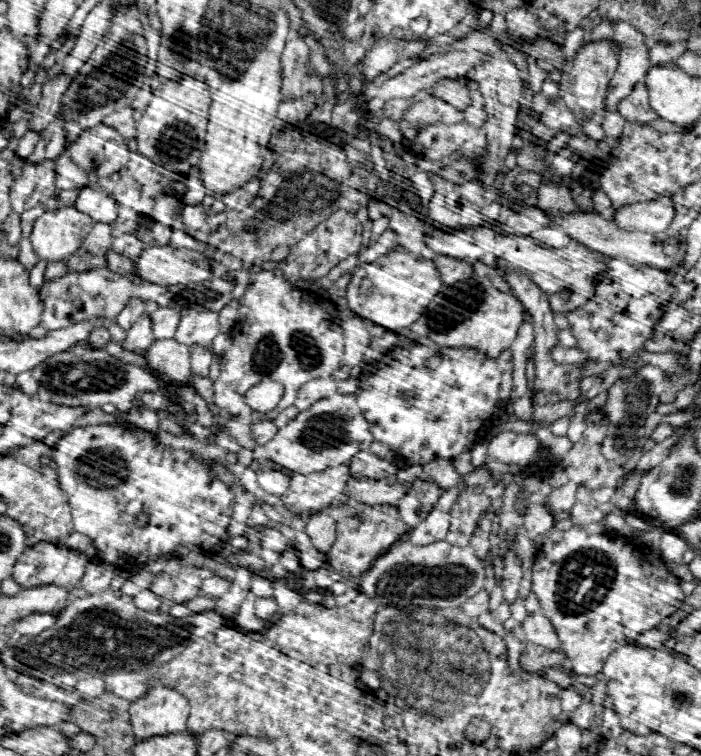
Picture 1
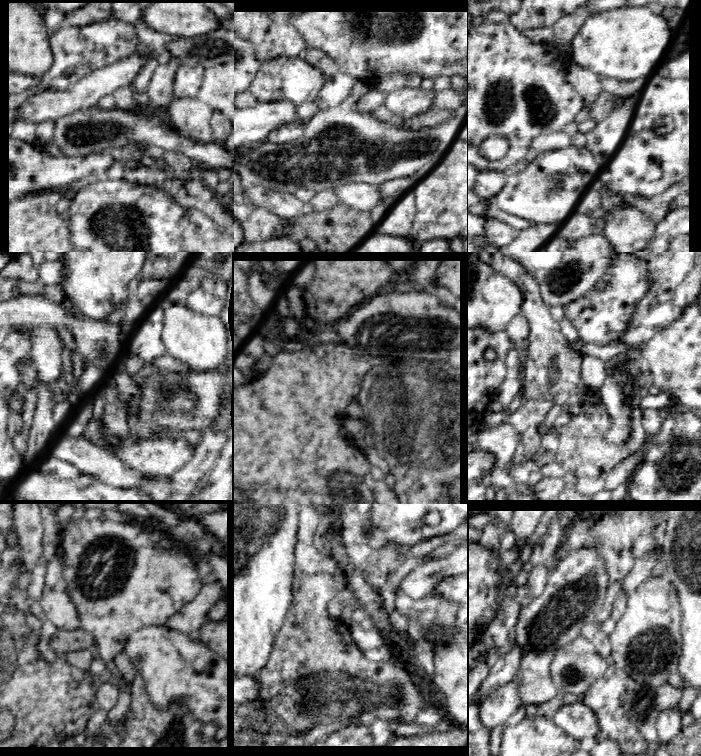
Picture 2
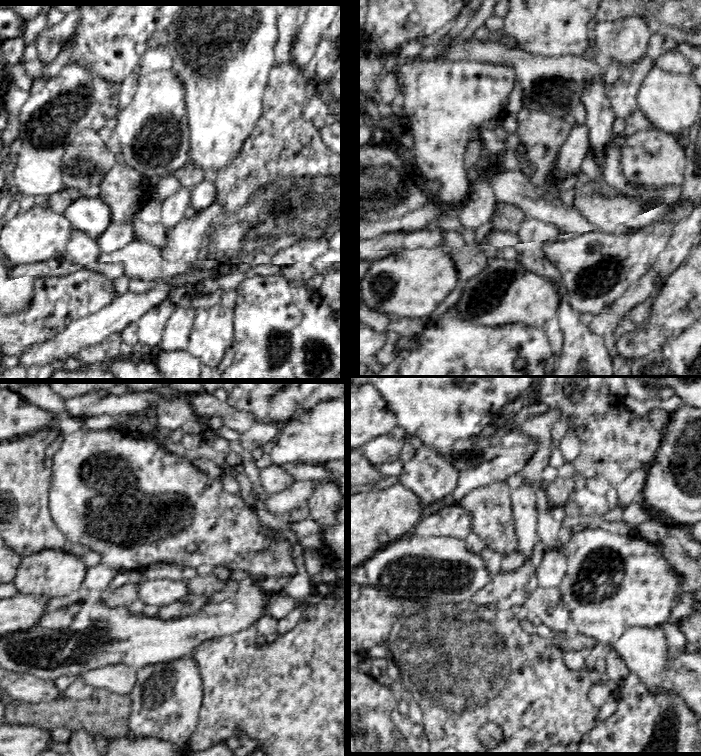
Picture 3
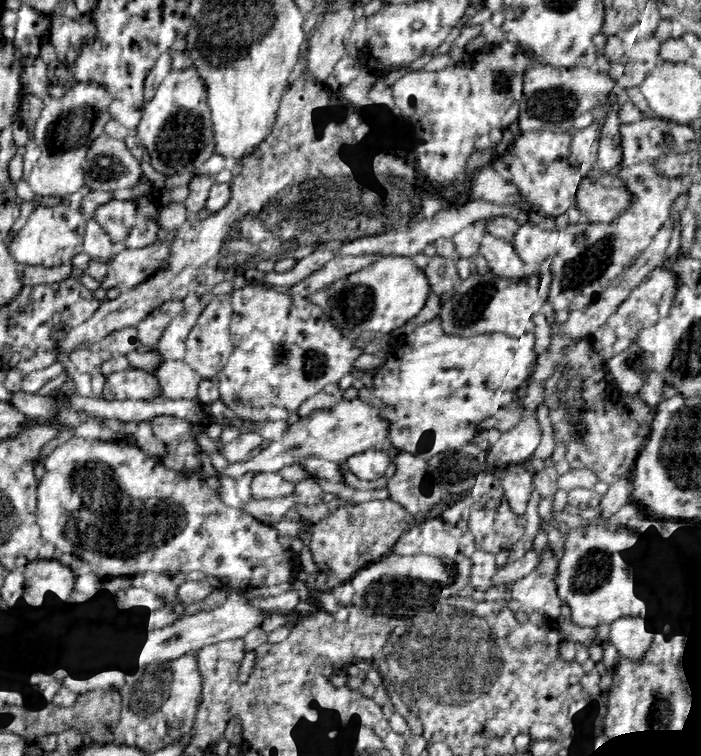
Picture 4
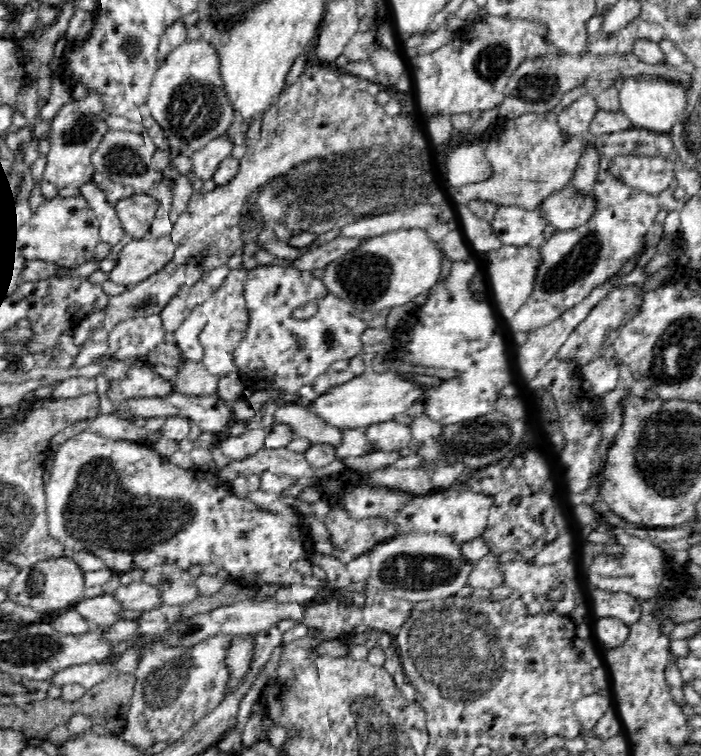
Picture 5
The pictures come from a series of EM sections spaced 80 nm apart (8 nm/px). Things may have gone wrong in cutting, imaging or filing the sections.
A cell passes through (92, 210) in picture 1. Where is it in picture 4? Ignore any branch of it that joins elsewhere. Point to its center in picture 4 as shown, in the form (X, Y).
(118, 218)

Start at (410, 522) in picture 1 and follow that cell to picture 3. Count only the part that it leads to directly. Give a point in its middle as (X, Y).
(431, 477)

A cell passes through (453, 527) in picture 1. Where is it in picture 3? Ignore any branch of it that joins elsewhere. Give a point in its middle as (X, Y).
(493, 520)

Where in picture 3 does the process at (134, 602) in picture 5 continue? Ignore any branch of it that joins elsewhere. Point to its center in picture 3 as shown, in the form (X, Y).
(162, 593)

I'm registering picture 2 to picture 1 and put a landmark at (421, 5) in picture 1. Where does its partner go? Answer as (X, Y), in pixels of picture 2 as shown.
(427, 504)

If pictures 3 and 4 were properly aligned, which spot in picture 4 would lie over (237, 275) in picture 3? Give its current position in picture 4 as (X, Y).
(231, 283)

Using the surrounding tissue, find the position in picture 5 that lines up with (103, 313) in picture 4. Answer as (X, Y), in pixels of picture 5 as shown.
(117, 308)

